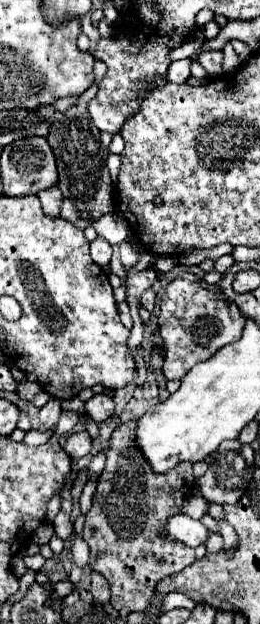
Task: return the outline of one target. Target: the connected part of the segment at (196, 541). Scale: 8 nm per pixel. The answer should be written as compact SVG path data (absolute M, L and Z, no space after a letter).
M173 515L167 519L165 523L165 535L169 539L175 539L175 541L181 541L189 547L197 547L201 543L207 541L207 535L209 535L209 529L201 523L201 521L195 521L195 519L189 519L187 515Z

